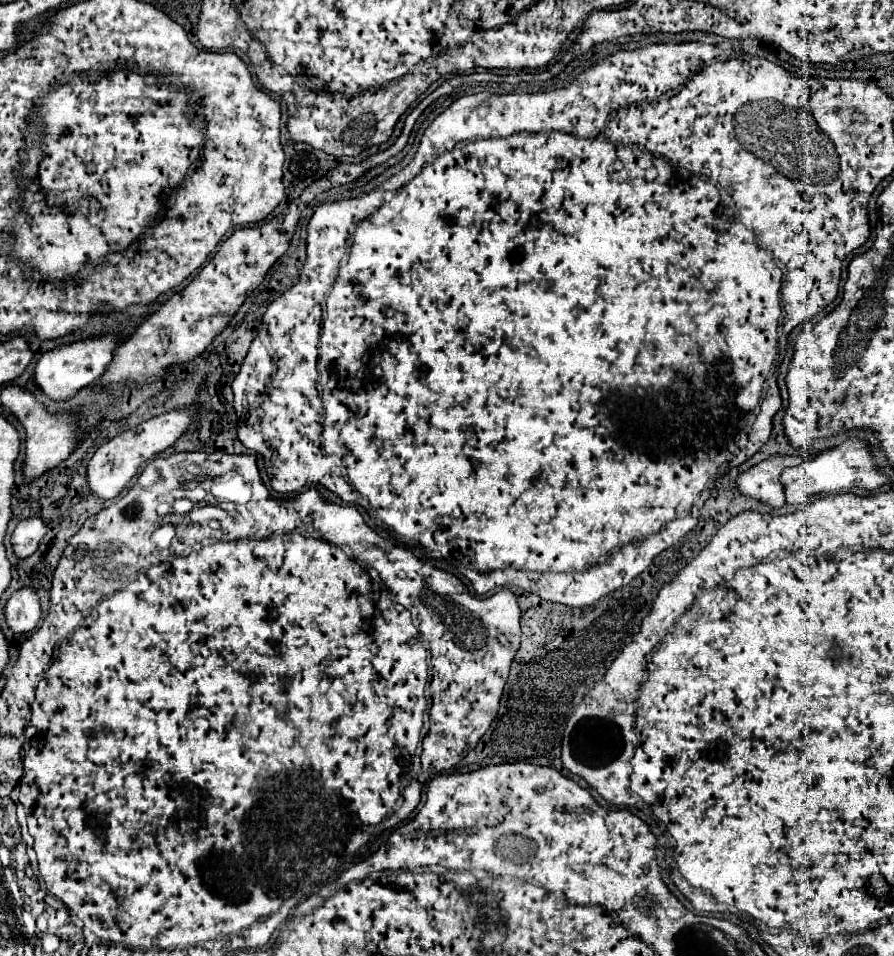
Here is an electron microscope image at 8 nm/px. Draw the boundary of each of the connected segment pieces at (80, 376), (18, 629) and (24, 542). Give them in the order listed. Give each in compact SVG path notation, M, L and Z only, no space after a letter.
M104 335L104 337L86 339L74 345L62 345L52 351L46 351L34 367L34 385L52 401L72 399L80 389L88 387L106 371L116 347L118 341L112 335Z
M34 589L16 591L4 605L4 619L14 635L30 633L38 625L40 615L42 609Z
M38 517L22 519L10 539L16 557L20 557L20 559L30 557L38 549L38 543L46 535L46 531L48 531L48 527L44 525L42 519L38 519Z

